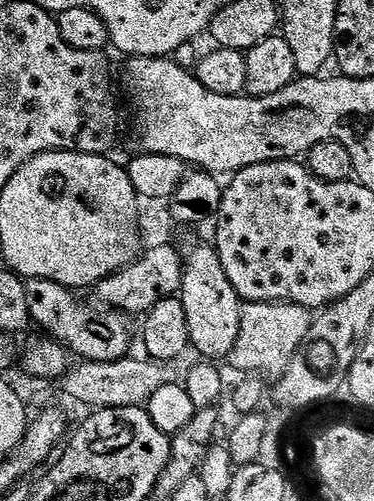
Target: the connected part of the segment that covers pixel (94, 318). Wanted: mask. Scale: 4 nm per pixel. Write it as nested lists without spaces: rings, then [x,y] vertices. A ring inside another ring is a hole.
[[[35,278],[25,280],[27,290],[27,310],[30,321],[38,324],[40,331],[47,337],[52,337],[68,349],[74,357],[91,362],[115,362],[126,359],[129,352],[128,315],[112,310],[102,310],[92,303],[84,304],[77,300],[76,291],[64,288],[54,280]]]

